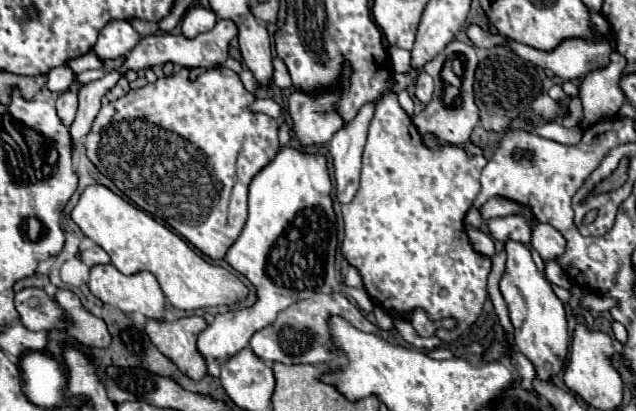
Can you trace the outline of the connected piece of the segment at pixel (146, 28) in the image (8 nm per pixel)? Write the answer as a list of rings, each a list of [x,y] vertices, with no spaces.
[[[133,20],[131,26],[141,34],[141,36],[147,36],[147,34],[157,34],[159,32],[159,26],[155,22],[147,22],[147,20]]]

